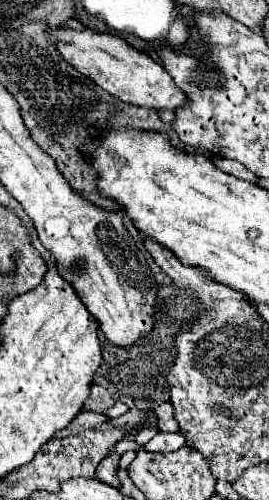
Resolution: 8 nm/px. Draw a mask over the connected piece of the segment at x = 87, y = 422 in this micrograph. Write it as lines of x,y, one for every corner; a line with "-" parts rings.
80,412
64,430
60,430
58,434
54,434
54,438
62,438
62,436
74,436
74,434
82,434
88,428
100,428
102,424
106,424
108,418
96,412

